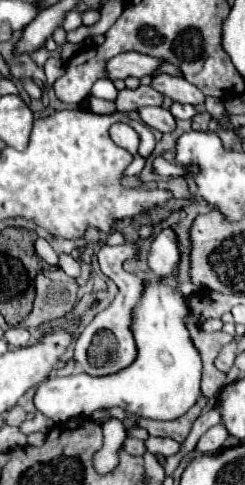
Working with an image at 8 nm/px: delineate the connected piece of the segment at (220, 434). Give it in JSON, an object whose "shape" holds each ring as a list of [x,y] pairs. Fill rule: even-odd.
{"shape":[[[216,424],[212,426],[200,440],[198,440],[198,446],[196,450],[198,452],[204,452],[204,454],[218,454],[222,450],[222,444],[224,440],[228,438],[228,430],[224,424]]]}

